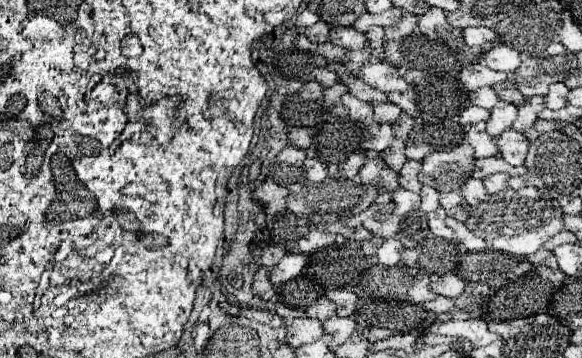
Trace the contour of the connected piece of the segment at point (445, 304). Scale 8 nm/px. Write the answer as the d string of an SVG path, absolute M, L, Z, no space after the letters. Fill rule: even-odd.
M438 296L433 301L425 302L423 307L427 311L435 312L435 314L443 316L443 314L451 314L451 312L453 312L453 308L455 308L455 305L451 298Z

